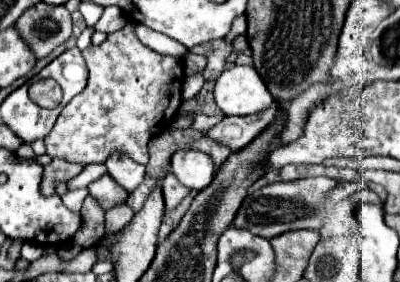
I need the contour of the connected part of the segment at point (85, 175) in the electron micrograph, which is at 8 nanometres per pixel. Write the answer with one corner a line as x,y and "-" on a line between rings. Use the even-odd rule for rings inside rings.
88,165
88,167
84,167
80,175
72,177
72,179
66,183
66,185
68,185
68,191
88,187
92,181
96,181
98,177
102,177
102,173
106,173
106,167
104,167
104,165

